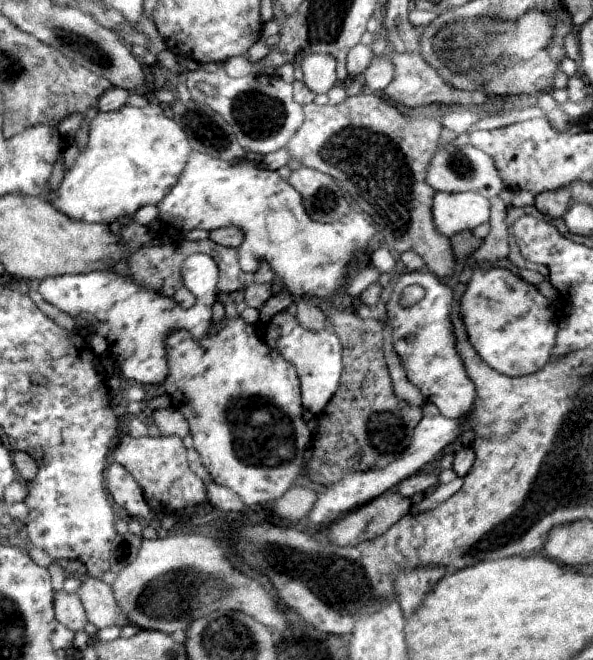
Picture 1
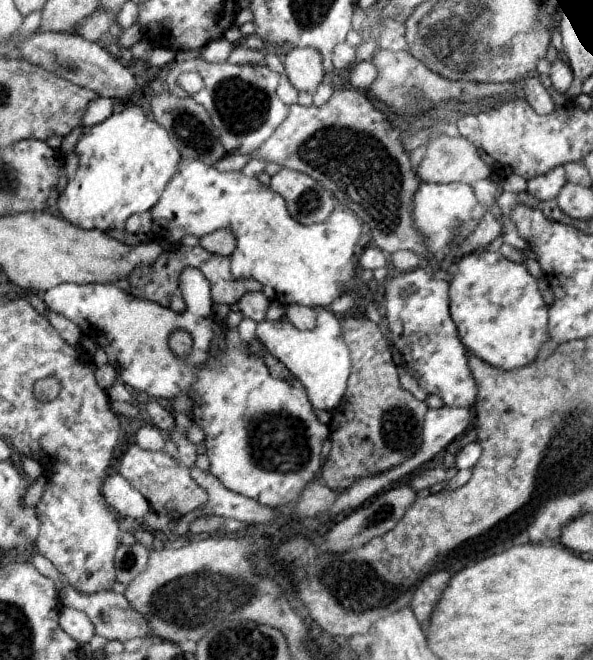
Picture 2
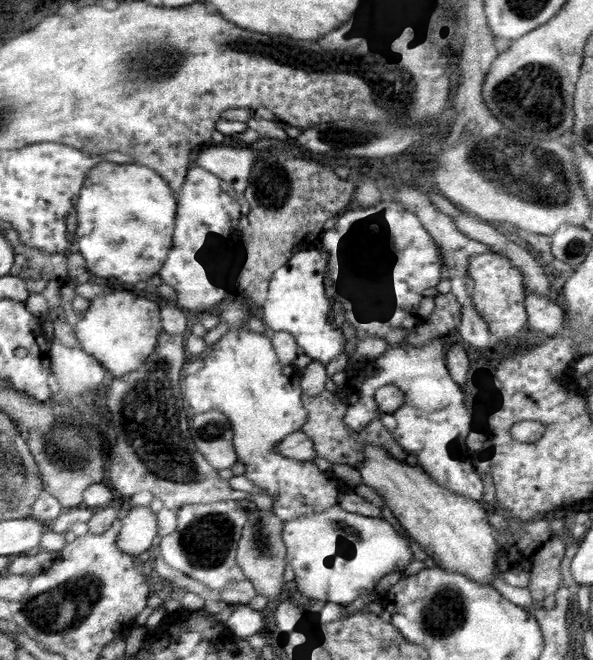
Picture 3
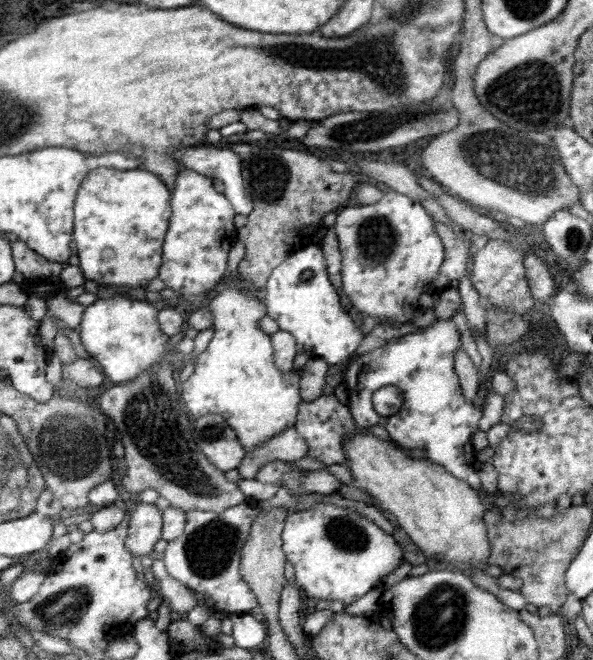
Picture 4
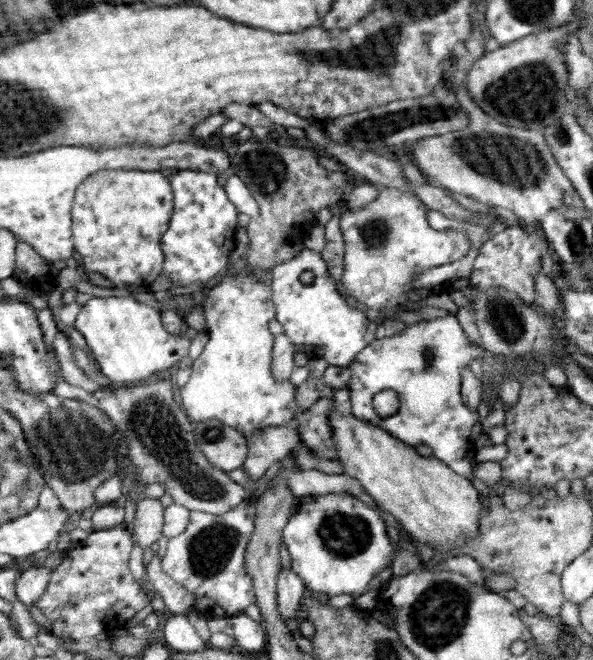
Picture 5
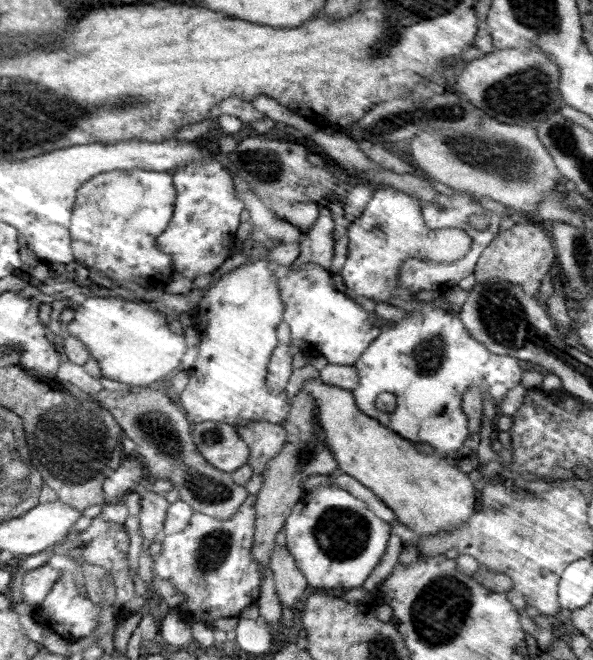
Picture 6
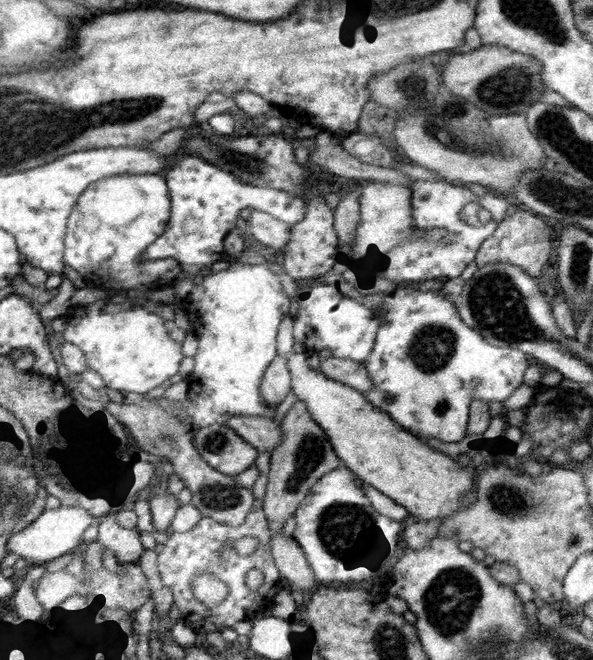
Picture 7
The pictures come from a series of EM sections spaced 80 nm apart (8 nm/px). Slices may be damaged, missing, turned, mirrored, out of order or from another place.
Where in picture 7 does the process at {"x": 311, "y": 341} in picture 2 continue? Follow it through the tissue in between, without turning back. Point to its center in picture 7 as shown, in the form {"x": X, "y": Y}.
{"x": 328, "y": 321}

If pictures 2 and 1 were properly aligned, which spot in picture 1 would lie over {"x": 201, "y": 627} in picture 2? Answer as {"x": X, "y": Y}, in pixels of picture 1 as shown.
{"x": 192, "y": 618}

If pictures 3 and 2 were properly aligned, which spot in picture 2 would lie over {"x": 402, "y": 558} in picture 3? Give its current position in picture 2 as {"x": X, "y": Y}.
{"x": 75, "y": 202}

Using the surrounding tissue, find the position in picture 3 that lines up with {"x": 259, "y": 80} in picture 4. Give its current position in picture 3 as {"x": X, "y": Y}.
{"x": 258, "y": 79}

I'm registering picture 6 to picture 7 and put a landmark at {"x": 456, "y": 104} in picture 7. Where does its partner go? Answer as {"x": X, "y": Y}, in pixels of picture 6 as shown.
{"x": 465, "y": 110}

